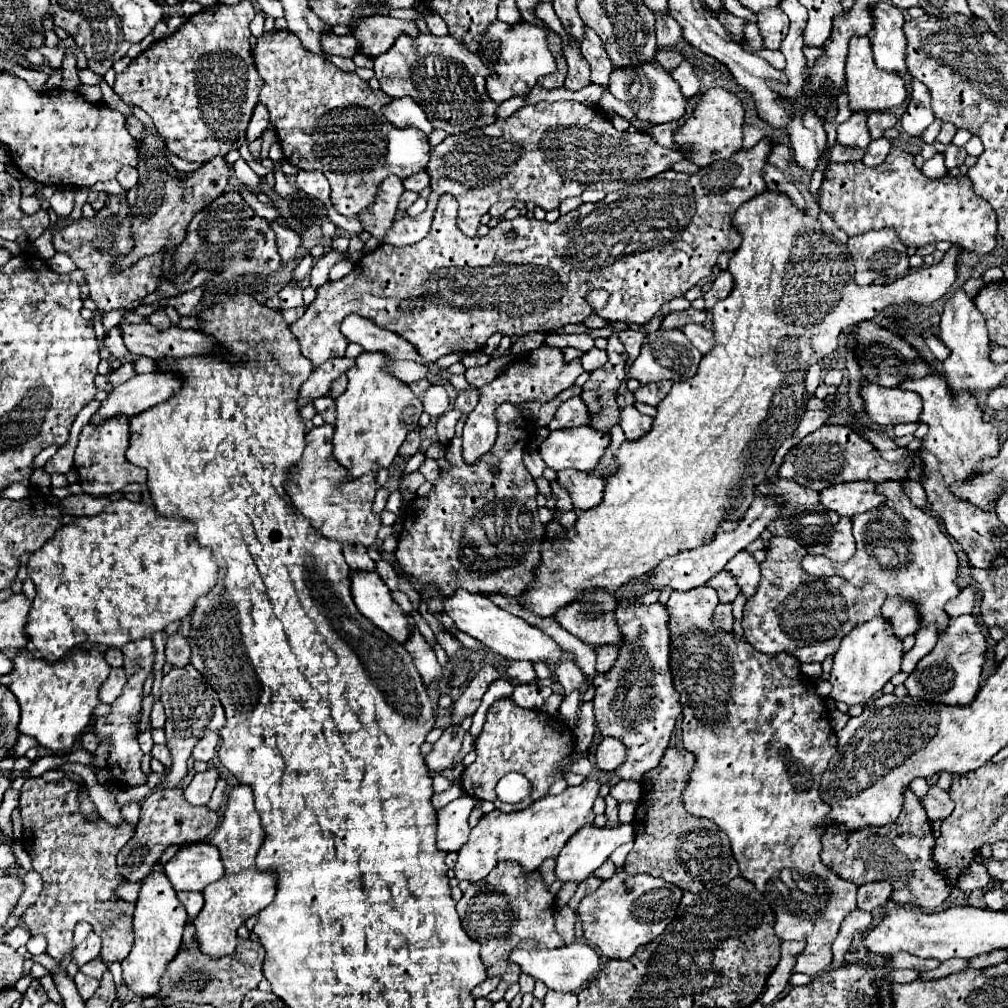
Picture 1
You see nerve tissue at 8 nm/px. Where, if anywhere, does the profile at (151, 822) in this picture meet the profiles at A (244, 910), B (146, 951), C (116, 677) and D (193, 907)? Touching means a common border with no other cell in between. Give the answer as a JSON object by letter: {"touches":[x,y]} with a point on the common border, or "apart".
{"A":{"touches":[218,822]},"B":{"touches":[150,870]},"C":"apart","D":"apart"}

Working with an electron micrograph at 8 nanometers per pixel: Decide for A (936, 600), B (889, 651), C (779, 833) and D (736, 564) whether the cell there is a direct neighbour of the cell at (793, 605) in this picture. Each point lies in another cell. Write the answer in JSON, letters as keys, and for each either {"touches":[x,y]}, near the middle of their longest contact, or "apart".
{"A":{"touches":[840,561]},"B":{"touches":[851,630]},"C":{"touches":[771,654]},"D":{"touches":[758,582]}}

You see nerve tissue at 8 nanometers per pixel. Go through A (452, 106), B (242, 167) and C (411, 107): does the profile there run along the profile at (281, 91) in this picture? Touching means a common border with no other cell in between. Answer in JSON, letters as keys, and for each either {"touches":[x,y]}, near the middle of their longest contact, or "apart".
{"A":{"touches":[385,93]},"B":"apart","C":{"touches":[385,116]}}

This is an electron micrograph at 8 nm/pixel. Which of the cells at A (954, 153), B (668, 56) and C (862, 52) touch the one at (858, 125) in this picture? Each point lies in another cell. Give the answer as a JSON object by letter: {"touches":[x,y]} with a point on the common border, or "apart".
{"A":"apart","B":"apart","C":{"touches":[861,111]}}

